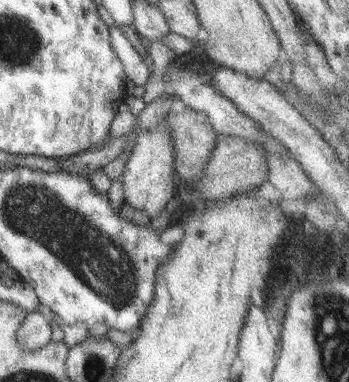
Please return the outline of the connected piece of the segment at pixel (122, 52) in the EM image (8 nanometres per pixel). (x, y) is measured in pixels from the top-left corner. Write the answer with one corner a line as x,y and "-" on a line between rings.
111,25
109,32
113,52
123,63
126,79
131,80
137,87
144,87
150,77
149,66
143,61
141,54
135,50
133,44
125,37
119,27

